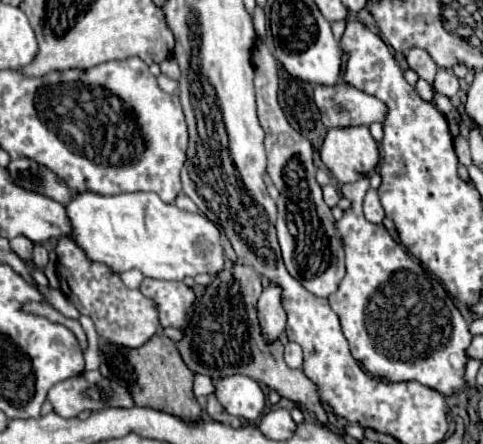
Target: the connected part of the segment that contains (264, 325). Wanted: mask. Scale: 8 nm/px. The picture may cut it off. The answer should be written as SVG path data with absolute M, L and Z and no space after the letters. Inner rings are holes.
M269 284L269 288L263 290L257 302L257 314L265 342L267 344L275 342L279 334L285 330L285 322L287 322L287 314L281 306L281 290L277 290L277 286Z

